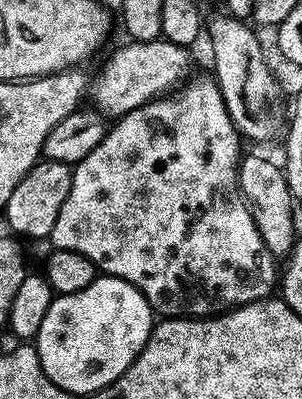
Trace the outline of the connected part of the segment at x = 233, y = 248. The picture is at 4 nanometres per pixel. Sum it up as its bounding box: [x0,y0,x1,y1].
[48,78,279,317]

